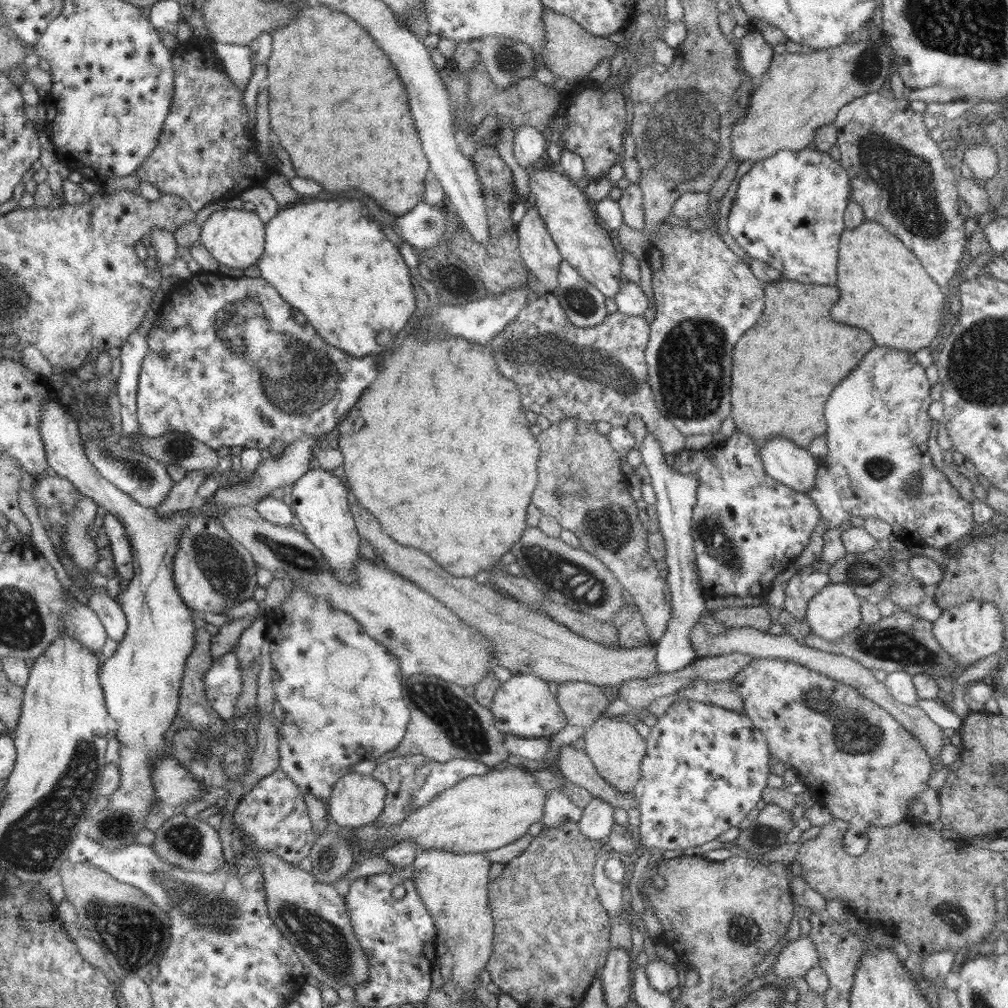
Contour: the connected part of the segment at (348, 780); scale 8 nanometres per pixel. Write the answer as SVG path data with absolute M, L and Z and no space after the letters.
M350 771L341 776L334 783L332 794L326 802L332 826L344 831L375 822L383 811L386 793L386 787L379 780L372 778L372 775Z

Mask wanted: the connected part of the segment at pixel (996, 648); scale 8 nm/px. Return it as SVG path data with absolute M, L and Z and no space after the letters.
M972 600L948 608L942 611L942 616L933 623L933 626L934 639L962 669L975 665L978 661L1003 650L1002 644L1005 640L1003 619L998 608L990 602Z

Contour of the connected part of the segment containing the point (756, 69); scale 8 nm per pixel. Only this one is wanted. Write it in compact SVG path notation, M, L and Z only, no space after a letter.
M748 30L746 36L739 39L739 58L742 58L744 70L752 77L761 77L768 69L775 55L770 45L758 30Z

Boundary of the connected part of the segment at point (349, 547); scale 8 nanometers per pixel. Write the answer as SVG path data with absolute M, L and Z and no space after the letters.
M318 467L306 471L293 485L291 498L296 518L304 526L308 540L325 556L332 567L333 575L342 583L354 585L357 582L355 562L359 559L361 536L348 507L346 486L330 470Z

